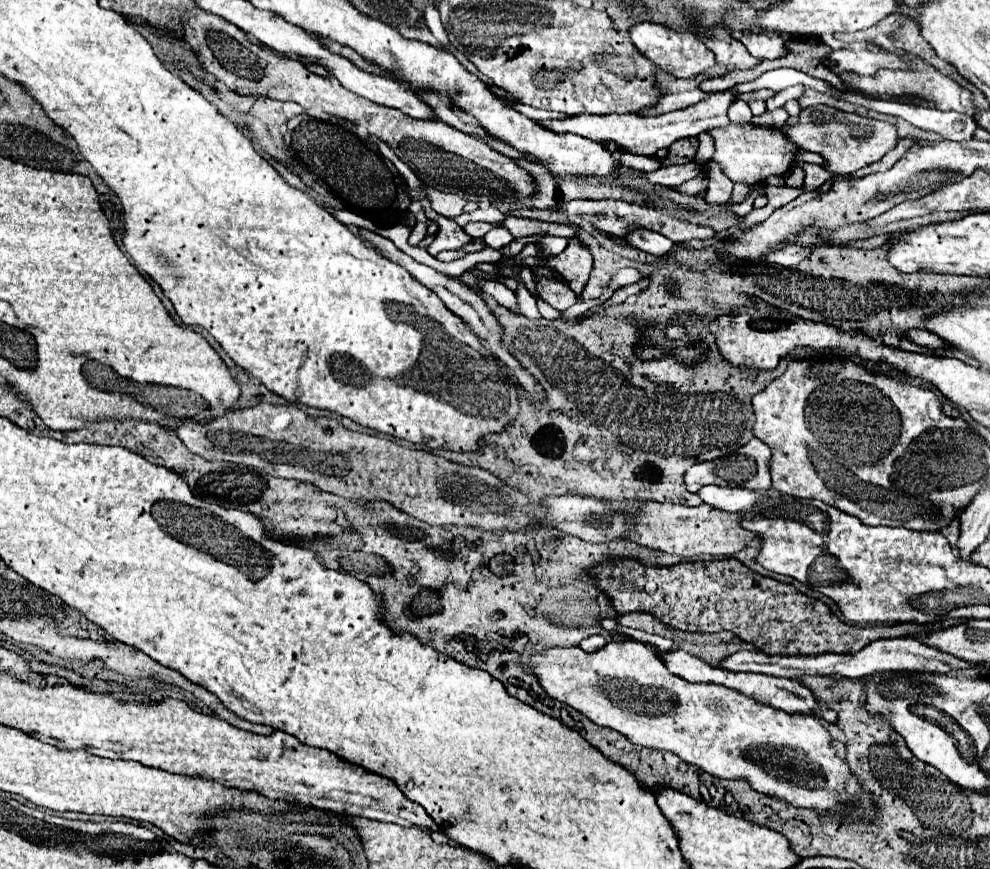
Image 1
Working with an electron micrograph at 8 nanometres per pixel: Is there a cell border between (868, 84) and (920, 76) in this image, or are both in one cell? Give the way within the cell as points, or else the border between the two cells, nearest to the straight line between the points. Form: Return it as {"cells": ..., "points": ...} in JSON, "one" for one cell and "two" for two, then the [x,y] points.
{"cells":"one","points":[[894,82]]}

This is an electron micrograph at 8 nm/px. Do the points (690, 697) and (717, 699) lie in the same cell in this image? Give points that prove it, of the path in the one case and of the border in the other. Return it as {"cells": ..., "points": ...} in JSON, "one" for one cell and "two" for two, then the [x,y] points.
{"cells":"one","points":[[700,690]]}

